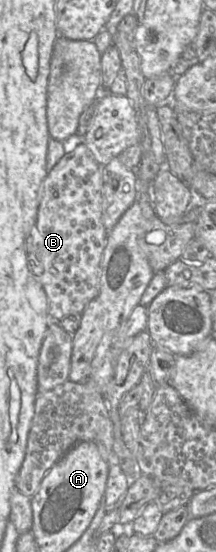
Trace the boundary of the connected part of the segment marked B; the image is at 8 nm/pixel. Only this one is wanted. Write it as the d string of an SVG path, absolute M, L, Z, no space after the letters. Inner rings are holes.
M84 142L65 153L40 186L37 215L24 241L24 253L28 268L46 293L51 320L59 321L71 314L81 314L99 292L100 263L107 242L107 230L102 221L102 202L102 166L94 160Z

